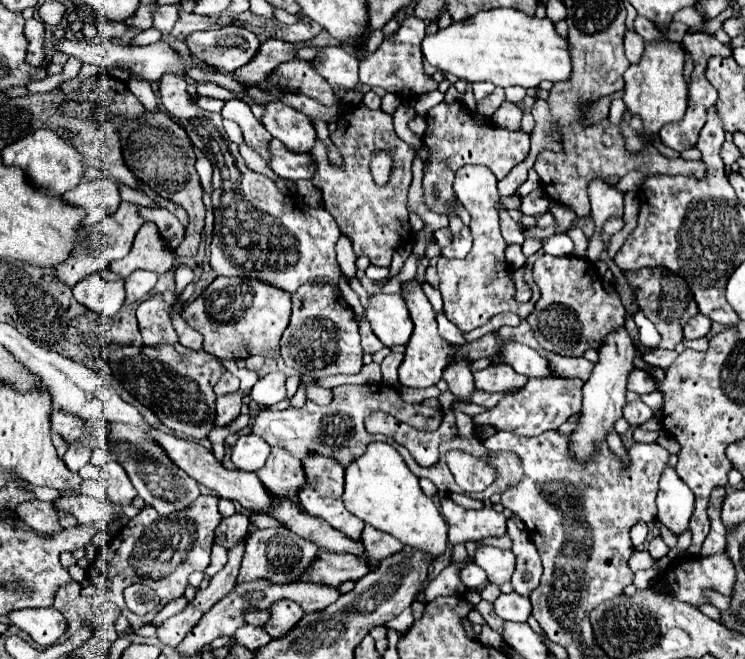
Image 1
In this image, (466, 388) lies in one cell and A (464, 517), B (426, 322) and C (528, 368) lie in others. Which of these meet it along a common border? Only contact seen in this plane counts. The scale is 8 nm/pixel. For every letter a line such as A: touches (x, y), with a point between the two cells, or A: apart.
A: apart
B: touches (452, 363)
C: apart

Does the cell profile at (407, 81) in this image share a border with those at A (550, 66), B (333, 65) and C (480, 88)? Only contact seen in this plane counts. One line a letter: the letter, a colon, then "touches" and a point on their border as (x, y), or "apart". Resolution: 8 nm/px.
A: touches (421, 48)
B: touches (358, 73)
C: apart

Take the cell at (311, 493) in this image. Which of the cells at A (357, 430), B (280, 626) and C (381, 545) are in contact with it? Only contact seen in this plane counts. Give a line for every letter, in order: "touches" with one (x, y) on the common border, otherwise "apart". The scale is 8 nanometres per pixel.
A: touches (324, 455)
B: apart
C: touches (361, 531)

